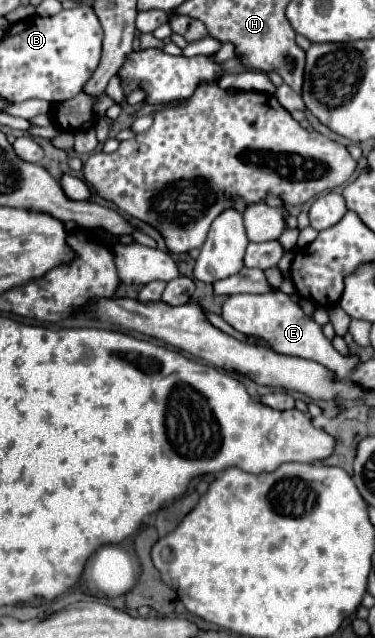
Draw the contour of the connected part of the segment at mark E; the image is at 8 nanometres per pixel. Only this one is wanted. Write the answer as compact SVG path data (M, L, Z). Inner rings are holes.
M271 291L265 295L231 295L225 305L223 305L223 319L233 325L237 331L245 335L257 335L263 337L271 349L283 355L295 355L295 357L305 357L309 361L317 361L325 365L329 371L335 373L337 379L347 379L347 373L357 365L357 357L349 355L343 357L337 353L331 345L331 341L323 335L321 327L309 319L303 309L291 301L289 295L283 291Z

